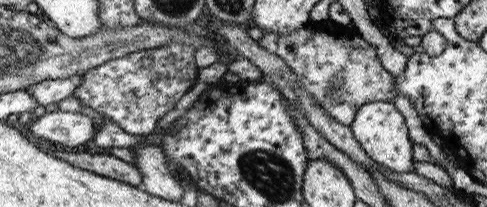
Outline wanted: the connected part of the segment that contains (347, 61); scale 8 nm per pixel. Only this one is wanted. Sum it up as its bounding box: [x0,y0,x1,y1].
[257,20,396,124]

